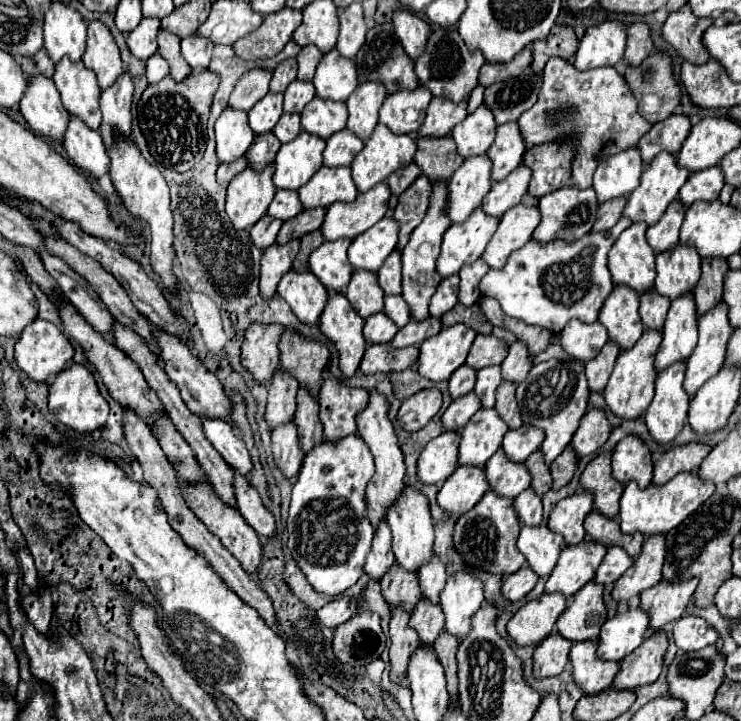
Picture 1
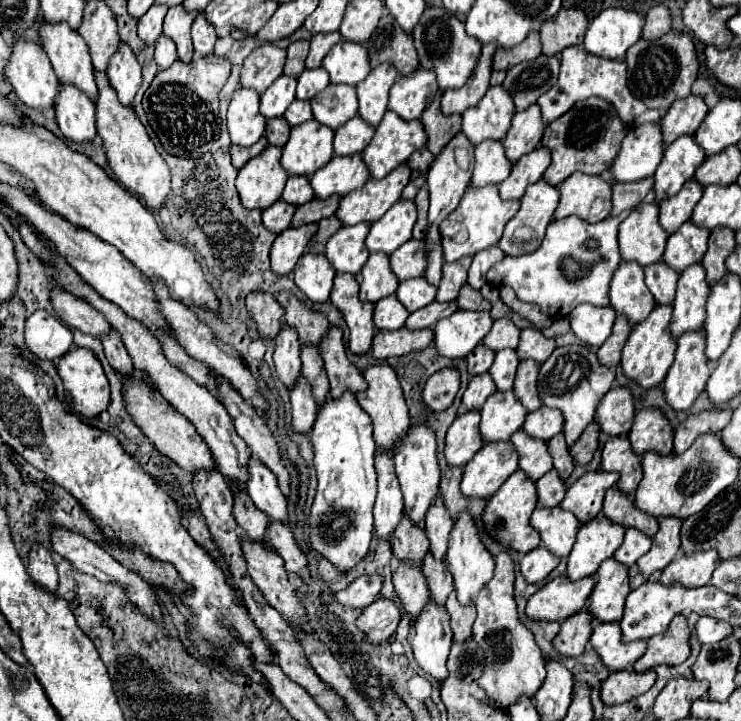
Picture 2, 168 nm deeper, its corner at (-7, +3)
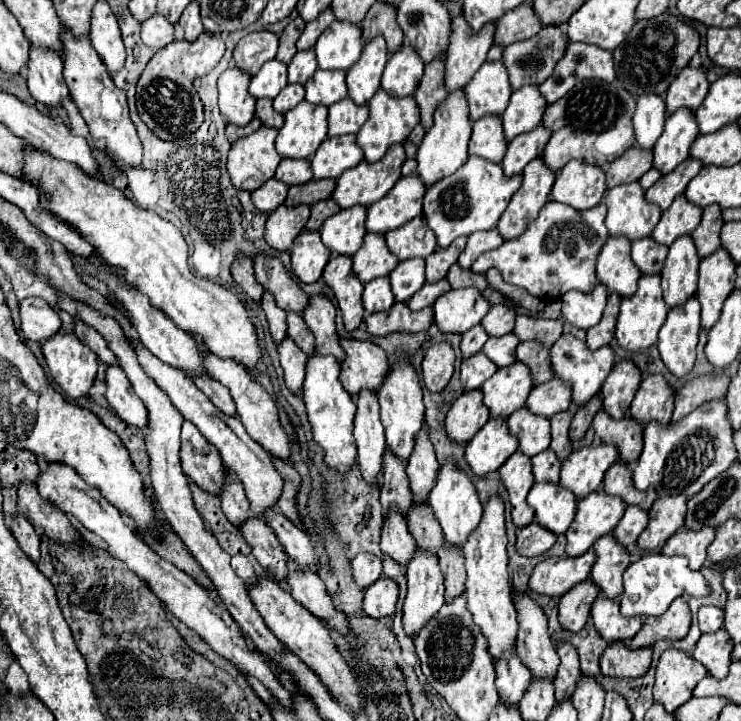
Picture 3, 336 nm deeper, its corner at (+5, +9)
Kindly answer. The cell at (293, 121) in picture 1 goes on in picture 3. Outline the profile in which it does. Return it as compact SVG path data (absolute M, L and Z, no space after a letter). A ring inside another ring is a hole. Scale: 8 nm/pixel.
M288 83L288 85L278 93L278 97L274 99L274 109L276 109L278 113L286 113L288 109L296 107L302 99L304 99L304 87L302 87L302 85L292 85L292 83Z

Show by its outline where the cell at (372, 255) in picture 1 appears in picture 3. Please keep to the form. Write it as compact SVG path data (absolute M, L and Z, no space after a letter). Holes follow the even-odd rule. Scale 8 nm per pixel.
M418 173L402 177L384 199L368 207L366 229L372 233L388 233L406 221L422 213L422 199L426 185L420 181Z

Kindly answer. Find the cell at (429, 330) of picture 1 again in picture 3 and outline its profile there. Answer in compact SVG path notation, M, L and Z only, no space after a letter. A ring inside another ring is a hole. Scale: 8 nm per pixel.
M446 277L440 279L438 283L424 283L422 289L408 301L408 307L410 307L412 311L430 307L430 305L434 305L434 301L436 301L442 293L446 293L446 291L450 291L450 285L448 285L448 279L446 279Z

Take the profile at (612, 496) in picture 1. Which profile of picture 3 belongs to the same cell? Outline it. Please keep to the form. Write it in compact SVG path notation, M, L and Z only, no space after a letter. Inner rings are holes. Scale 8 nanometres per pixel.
M600 409L592 421L592 429L602 443L614 443L620 451L620 457L628 463L640 457L644 445L644 425L640 425L640 421L632 421L632 417L614 419L604 409Z

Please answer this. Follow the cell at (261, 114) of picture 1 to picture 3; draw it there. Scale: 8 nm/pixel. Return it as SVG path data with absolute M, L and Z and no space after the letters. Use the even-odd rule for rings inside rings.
M272 59L262 65L262 69L252 77L250 81L250 95L260 99L260 97L270 97L274 99L282 87L288 83L288 73L286 73L286 63Z

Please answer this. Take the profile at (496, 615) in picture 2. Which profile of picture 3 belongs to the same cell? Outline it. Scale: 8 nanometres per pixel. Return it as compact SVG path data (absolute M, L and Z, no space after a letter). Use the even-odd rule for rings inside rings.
M490 495L488 501L484 503L484 517L480 525L476 527L476 533L468 537L468 545L464 545L464 557L466 557L466 599L468 599L468 611L474 615L474 623L482 629L482 635L490 643L490 655L492 659L498 659L502 651L514 651L516 647L516 631L518 631L518 621L516 621L516 609L512 603L512 583L510 583L510 573L508 573L508 553L506 553L506 527L504 527L504 503L498 495Z

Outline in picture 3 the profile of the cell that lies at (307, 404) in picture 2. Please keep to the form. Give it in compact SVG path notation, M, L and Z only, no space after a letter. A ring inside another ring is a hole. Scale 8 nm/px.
M286 337L280 345L278 345L278 353L280 353L280 365L284 367L284 379L286 385L292 393L300 393L302 391L302 383L304 383L304 367L306 367L306 359L304 351L298 349L298 345Z

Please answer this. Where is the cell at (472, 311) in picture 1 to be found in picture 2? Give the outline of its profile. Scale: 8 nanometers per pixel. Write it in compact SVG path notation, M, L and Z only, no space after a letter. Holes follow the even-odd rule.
M464 285L460 289L456 303L458 303L458 309L462 311L490 311L490 303L484 301L480 291L474 291L470 285Z

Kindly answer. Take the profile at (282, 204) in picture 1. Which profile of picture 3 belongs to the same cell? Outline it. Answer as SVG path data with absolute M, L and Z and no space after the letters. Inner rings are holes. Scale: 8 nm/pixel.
M280 161L276 169L276 179L286 185L302 185L312 179L310 161Z

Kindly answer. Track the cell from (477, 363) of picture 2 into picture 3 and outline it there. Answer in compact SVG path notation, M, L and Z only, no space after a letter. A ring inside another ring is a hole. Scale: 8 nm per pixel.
M482 325L472 327L468 333L462 335L462 343L460 343L462 355L464 355L464 357L472 357L472 355L476 355L476 353L484 347L484 343L486 343L488 339L490 339L490 335L484 331Z

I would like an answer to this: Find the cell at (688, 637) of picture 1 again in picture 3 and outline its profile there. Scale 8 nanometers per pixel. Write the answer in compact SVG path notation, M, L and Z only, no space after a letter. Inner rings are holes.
M700 607L698 611L698 623L702 633L714 633L724 625L724 611L720 607Z

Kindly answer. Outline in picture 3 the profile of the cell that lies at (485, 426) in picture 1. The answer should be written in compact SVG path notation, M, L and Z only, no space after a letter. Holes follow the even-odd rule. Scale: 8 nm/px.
M514 361L512 365L498 369L482 385L484 403L488 405L492 417L508 417L526 403L532 387L534 381L530 369L524 363Z

